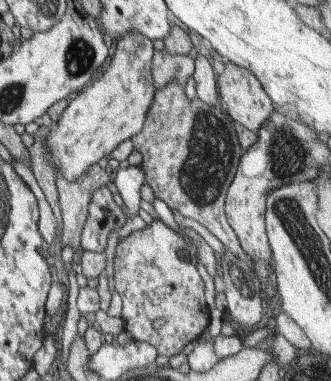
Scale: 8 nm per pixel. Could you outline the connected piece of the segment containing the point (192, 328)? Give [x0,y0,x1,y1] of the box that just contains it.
[114,219,210,356]

